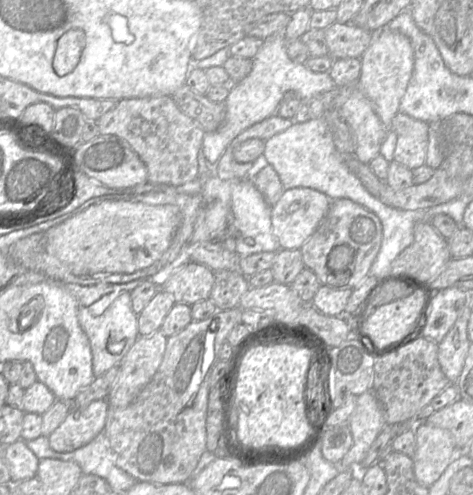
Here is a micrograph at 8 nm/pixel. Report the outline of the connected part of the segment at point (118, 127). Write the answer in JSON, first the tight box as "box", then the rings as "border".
{"box":[96,96,205,186],"border":[[[170,96],[121,99],[96,122],[100,135],[117,136],[129,144],[145,164],[148,182],[179,186],[198,178],[197,156],[205,133],[193,119],[179,110]]]}

